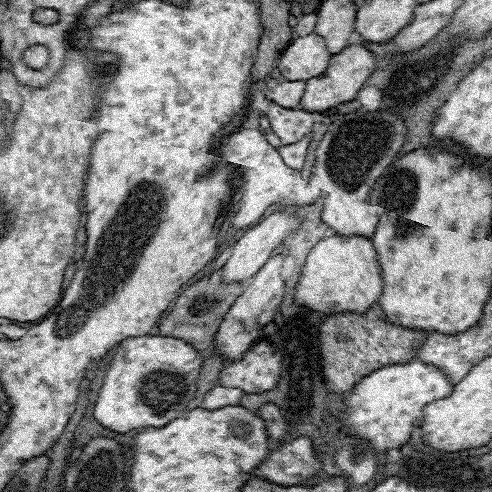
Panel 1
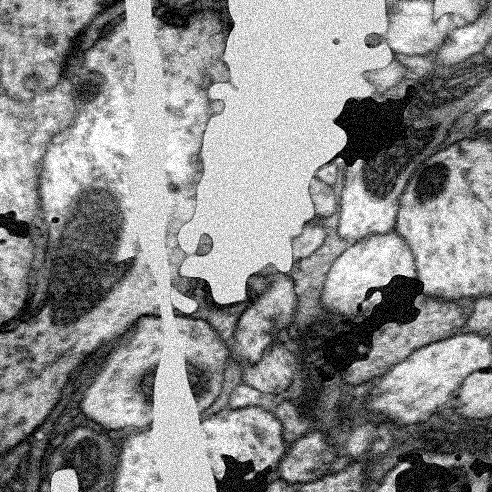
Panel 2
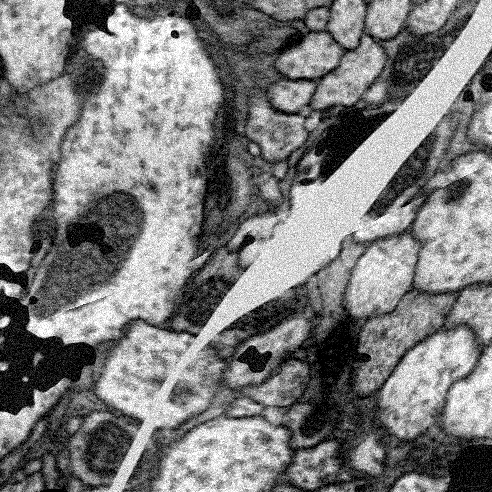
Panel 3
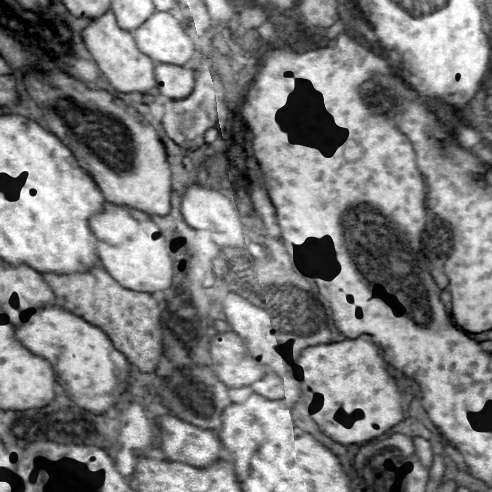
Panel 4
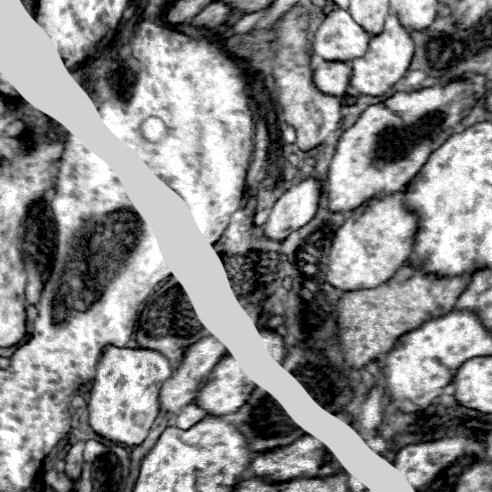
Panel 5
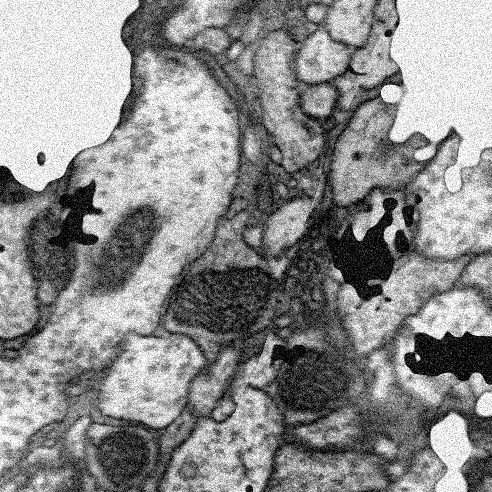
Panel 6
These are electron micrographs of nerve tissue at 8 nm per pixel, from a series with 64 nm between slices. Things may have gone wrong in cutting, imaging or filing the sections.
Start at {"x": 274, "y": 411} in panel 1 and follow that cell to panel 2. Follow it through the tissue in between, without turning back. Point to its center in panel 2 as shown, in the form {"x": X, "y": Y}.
{"x": 294, "y": 425}

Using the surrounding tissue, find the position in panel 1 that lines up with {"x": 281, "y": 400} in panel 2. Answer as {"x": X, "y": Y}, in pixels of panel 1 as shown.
{"x": 268, "y": 397}

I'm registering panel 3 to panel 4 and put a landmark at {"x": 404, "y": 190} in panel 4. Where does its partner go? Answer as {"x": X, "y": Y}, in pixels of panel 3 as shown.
{"x": 77, "y": 182}

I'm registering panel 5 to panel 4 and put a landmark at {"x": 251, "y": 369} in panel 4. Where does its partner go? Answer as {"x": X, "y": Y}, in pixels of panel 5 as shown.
{"x": 206, "y": 395}

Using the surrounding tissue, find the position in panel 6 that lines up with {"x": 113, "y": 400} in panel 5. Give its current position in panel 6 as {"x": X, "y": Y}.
{"x": 131, "y": 387}

